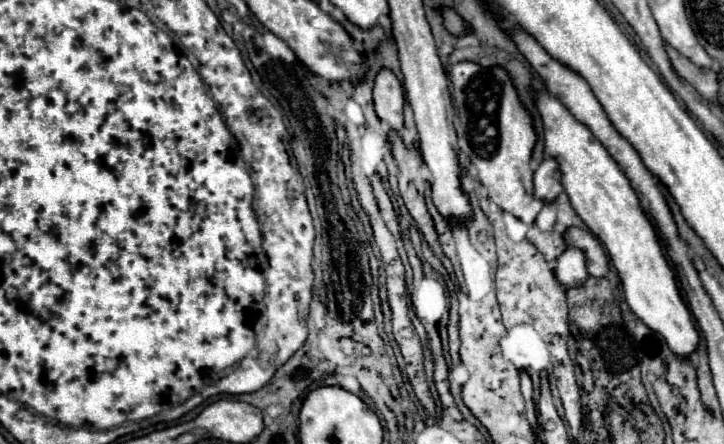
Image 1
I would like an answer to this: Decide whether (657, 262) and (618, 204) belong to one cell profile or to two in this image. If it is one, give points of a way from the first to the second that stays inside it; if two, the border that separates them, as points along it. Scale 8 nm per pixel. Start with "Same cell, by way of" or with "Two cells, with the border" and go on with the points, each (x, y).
Same cell, by way of (629, 236)

